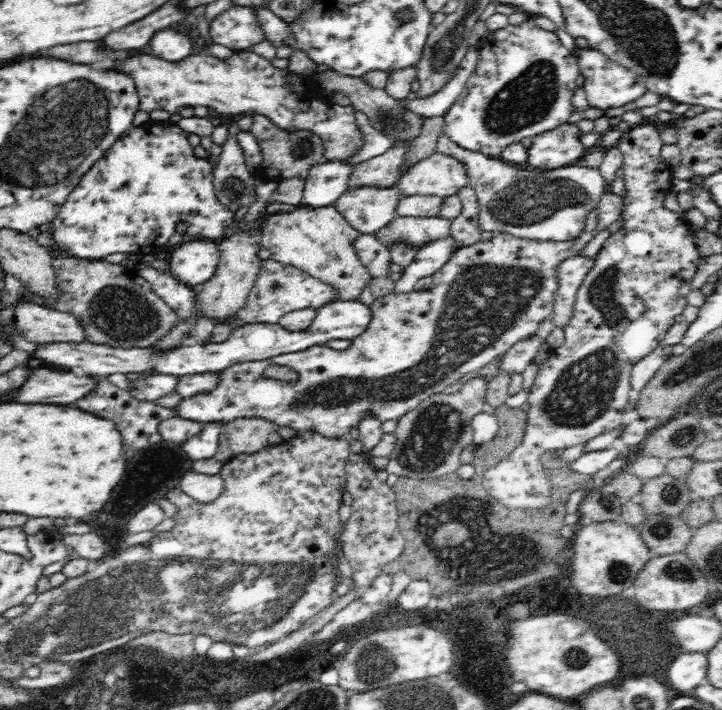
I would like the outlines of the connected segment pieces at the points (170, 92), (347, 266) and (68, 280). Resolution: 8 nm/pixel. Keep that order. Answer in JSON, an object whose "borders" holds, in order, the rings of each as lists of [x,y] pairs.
{"borders":[[[[248,51],[235,52],[227,60],[190,54],[177,61],[169,61],[156,55],[136,52],[128,54],[124,60],[114,60],[108,64],[112,72],[128,74],[136,86],[140,112],[151,113],[164,110],[170,115],[178,108],[207,106],[220,114],[264,114],[277,127],[284,130],[308,130],[318,135],[325,148],[327,160],[349,158],[364,144],[362,132],[356,124],[352,106],[326,104],[320,98],[296,96],[290,93],[283,74],[287,70],[272,67],[268,59]]],[[[301,204],[291,213],[267,215],[261,244],[270,250],[270,257],[275,261],[295,266],[331,286],[335,290],[331,302],[350,302],[358,300],[373,279],[351,247],[358,236],[359,232],[332,205],[311,207]]],[[[60,257],[52,261],[55,297],[42,297],[28,288],[23,296],[32,304],[71,314],[82,326],[84,341],[112,348],[143,349],[156,346],[176,323],[179,316],[154,294],[151,284],[134,267],[78,257]]]]}

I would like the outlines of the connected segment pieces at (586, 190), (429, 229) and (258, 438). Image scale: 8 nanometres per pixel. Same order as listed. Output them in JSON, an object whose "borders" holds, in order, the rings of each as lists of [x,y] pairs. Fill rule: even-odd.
{"borders":[[[[446,133],[438,138],[437,152],[456,158],[464,165],[468,186],[474,189],[479,204],[477,228],[481,232],[506,233],[516,238],[540,242],[575,241],[584,232],[590,212],[598,208],[602,194],[608,191],[606,180],[598,167],[576,164],[554,170],[522,170],[518,163],[509,163],[497,157],[466,150],[452,142]]],[[[396,216],[386,226],[373,233],[380,244],[388,247],[403,242],[418,250],[424,244],[450,238],[451,223],[439,217]]],[[[238,418],[226,423],[225,435],[233,455],[254,454],[269,446],[270,434],[279,434],[288,441],[297,436],[298,431],[288,426],[280,426],[266,418]]]]}

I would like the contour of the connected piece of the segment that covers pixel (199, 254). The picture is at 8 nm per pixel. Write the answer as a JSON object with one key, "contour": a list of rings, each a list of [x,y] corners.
{"contour":[[[200,238],[182,242],[169,253],[169,272],[179,281],[195,288],[214,276],[220,258],[218,243]]]}

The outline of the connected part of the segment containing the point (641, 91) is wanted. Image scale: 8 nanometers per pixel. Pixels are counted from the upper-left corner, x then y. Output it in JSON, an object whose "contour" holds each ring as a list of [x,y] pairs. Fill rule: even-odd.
{"contour":[[[578,41],[577,47],[571,54],[576,57],[580,72],[584,76],[583,89],[589,108],[598,108],[602,111],[610,110],[610,108],[618,108],[618,106],[624,106],[628,102],[638,100],[640,96],[646,94],[648,88],[646,88],[644,77],[621,64],[615,63],[602,52],[591,47],[582,48],[581,42]]]}

